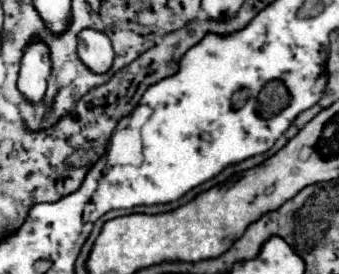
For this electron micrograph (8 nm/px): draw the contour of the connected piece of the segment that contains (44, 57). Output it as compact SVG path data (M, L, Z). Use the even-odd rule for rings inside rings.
M31 38L31 42L27 42L27 46L23 48L19 82L17 82L19 92L23 92L23 96L35 104L41 102L49 74L51 74L49 46L41 38Z

